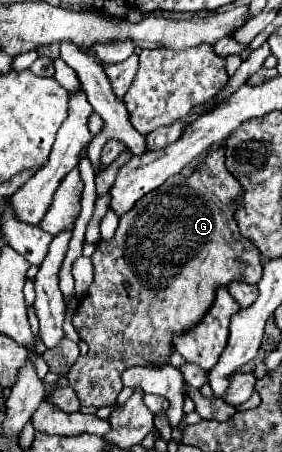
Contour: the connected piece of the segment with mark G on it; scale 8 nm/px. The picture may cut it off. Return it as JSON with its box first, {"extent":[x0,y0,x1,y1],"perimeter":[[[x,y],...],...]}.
{"extent":[67,147,263,407],"perimeter":[[[223,147],[211,149],[211,153],[203,161],[203,165],[197,167],[191,177],[183,177],[183,175],[169,177],[159,189],[147,193],[143,199],[139,199],[135,203],[135,207],[129,213],[125,213],[119,219],[119,227],[117,227],[117,231],[115,231],[115,235],[113,235],[111,241],[97,245],[95,253],[91,255],[91,261],[95,265],[95,277],[93,277],[93,283],[91,283],[87,295],[79,299],[79,305],[77,305],[75,317],[73,317],[73,327],[77,329],[81,341],[85,341],[89,345],[89,351],[87,351],[85,357],[79,357],[75,361],[75,365],[67,373],[69,385],[77,391],[81,405],[93,405],[93,407],[109,407],[109,405],[115,405],[117,403],[115,399],[117,399],[117,395],[123,389],[121,373],[125,369],[135,367],[135,365],[141,365],[141,367],[161,367],[161,365],[165,365],[169,361],[171,353],[173,353],[173,333],[185,333],[185,329],[191,329],[193,325],[197,325],[197,321],[201,321],[201,317],[205,317],[205,313],[213,305],[215,293],[217,293],[219,287],[229,287],[231,281],[245,281],[249,285],[257,285],[257,281],[261,279],[261,269],[263,269],[261,267],[261,253],[239,233],[239,227],[237,227],[237,223],[233,219],[233,211],[235,211],[233,209],[233,199],[239,197],[241,193],[243,193],[241,191],[241,185],[235,183],[235,179],[225,169],[225,149]]]}

